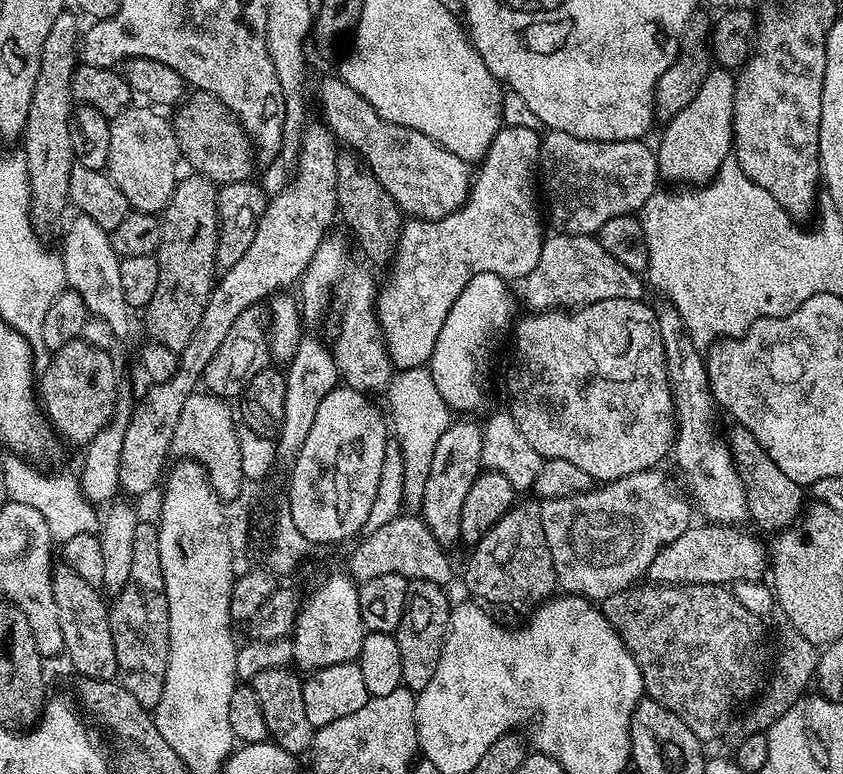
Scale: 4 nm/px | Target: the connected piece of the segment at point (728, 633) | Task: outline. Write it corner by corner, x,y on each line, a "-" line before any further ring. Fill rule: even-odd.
644,582
618,594
610,594
610,598
602,602
602,611
630,650
634,662
638,662
645,693
666,706
666,710
678,714
678,718
682,718
682,722
694,730
701,742
723,737
737,713
761,691
760,675
764,667
766,672
770,664
768,644
764,641
765,621
750,614
750,610
738,602
731,587
722,584

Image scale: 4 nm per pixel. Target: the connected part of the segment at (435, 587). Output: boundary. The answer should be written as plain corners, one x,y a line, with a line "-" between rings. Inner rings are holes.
408,581
402,622
398,622
394,635
398,642
398,654
402,654
403,687
413,694
418,694
430,683
430,678
434,678
434,670
438,670
438,658
442,658
444,636
448,632
448,619
453,610
444,592
447,591
434,582

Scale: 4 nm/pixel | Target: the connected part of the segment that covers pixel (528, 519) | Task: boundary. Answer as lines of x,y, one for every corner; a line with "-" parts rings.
539,503
513,504
471,552
469,568
464,572
464,584
477,596
473,597
485,605
493,606
503,600
529,600
532,606
539,606
557,591
550,546
546,546
546,530
542,530

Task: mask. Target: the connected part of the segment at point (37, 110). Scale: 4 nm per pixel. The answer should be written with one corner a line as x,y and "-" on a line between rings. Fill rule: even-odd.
65,10
58,18
54,18
54,26
50,26
50,34
46,34
46,42
42,46
42,66
38,70
38,83
34,85
34,102
30,102
30,118
26,118
22,137
22,151
30,178
30,194
32,195
32,224
41,238
48,238
48,235
55,230
56,223
60,219
62,219
61,221
65,219
64,204
66,208
68,183
74,163
72,125
70,123
74,101
70,90
70,78
78,63
78,41
82,36
82,28
76,25
76,20
70,12

